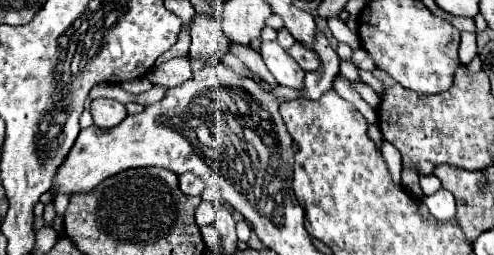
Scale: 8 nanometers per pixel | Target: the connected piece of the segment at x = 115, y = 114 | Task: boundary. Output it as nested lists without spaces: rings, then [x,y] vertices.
[[[97,98],[91,102],[91,114],[93,114],[93,122],[99,128],[113,128],[119,122],[125,120],[127,110],[121,102],[117,100],[109,100],[109,98]]]

